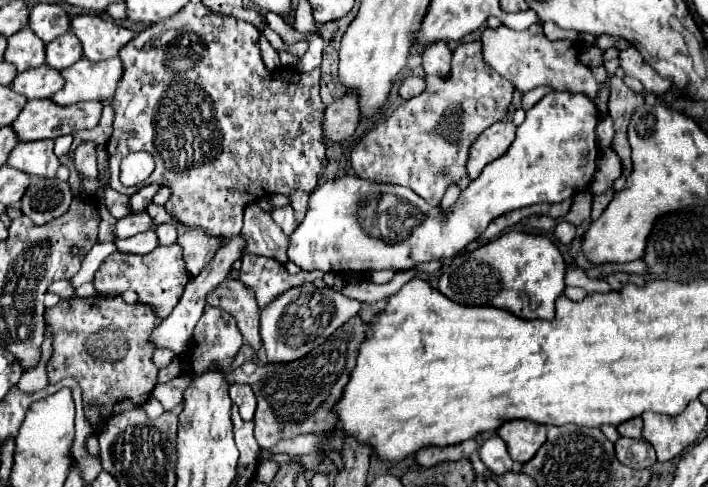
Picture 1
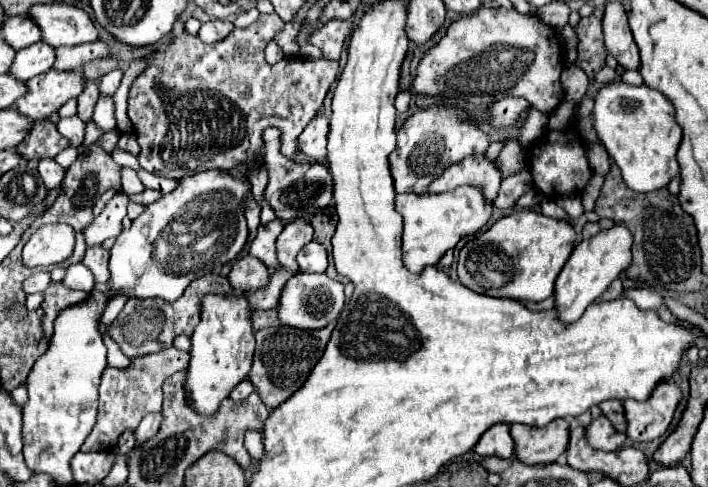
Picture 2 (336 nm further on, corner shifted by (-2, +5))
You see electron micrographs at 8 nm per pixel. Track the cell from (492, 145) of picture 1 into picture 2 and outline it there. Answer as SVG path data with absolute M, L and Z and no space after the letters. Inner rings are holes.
M484 155L464 159L462 163L450 165L438 179L434 179L428 187L428 193L446 193L462 185L472 185L482 189L486 201L494 201L500 189L500 173L494 161L486 161Z

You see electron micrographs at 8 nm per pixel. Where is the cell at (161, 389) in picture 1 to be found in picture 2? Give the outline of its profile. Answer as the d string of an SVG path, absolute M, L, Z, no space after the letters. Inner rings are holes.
M146 415L146 419L142 419L142 423L138 425L138 429L134 431L136 443L142 445L150 437L154 437L158 433L158 429L160 429L160 421L162 421L162 415Z

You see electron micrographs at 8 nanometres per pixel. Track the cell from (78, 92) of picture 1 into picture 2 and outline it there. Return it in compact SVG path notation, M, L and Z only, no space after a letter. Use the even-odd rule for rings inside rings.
M46 71L26 81L28 93L22 95L14 105L24 117L32 121L48 119L68 99L78 97L84 87L84 75L74 71Z

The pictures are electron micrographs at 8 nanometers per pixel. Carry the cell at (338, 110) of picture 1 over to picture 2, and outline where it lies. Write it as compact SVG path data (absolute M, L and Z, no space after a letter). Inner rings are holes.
M314 117L298 137L298 151L316 161L322 161L326 157L328 131L330 131L330 121L326 117Z

